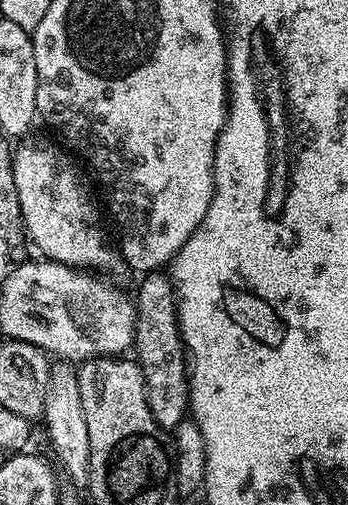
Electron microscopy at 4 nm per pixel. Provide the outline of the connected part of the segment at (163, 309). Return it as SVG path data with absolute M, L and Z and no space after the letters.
M148 273L143 276L140 283L140 292L134 295L137 308L137 317L134 324L134 340L136 339L135 358L140 364L140 370L144 373L144 381L148 384L151 394L150 405L156 424L165 429L174 429L181 419L185 418L186 407L182 402L182 391L172 387L168 380L168 371L164 366L168 363L168 350L171 347L180 347L180 325L176 321L176 288L172 280L164 273Z

